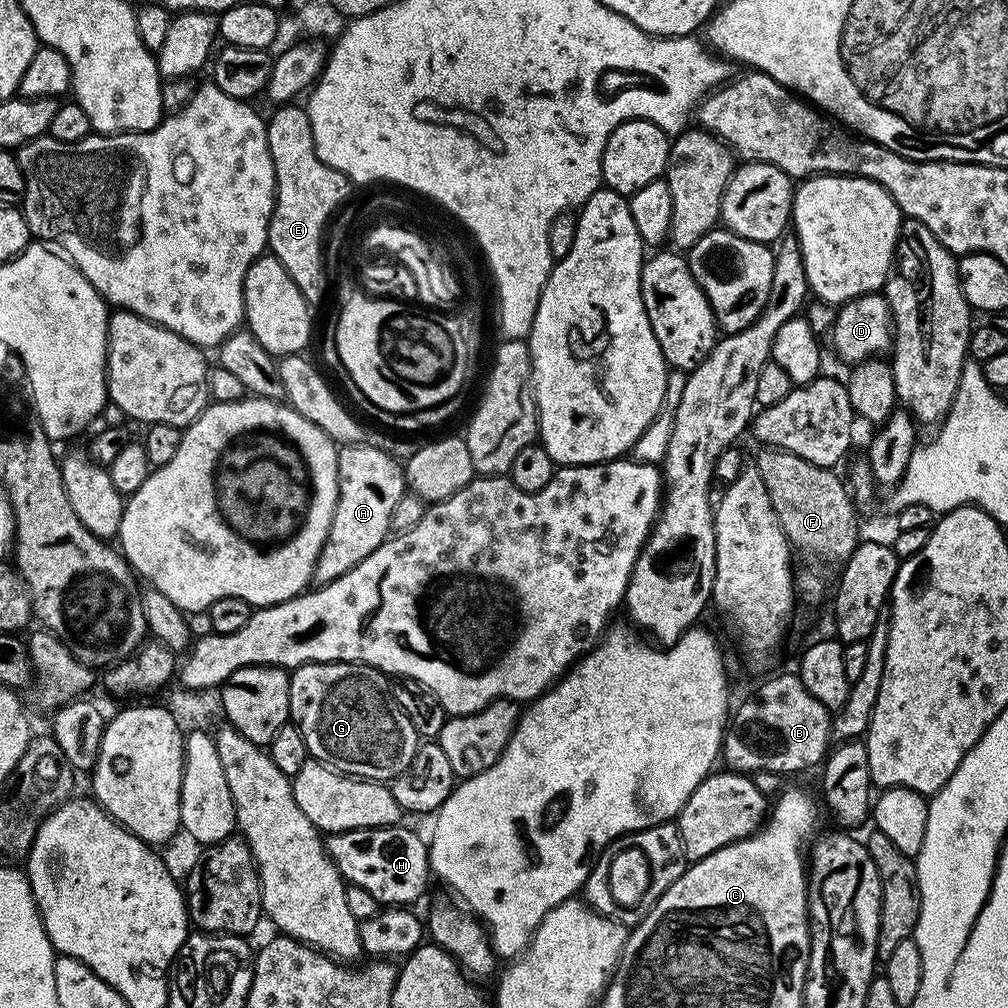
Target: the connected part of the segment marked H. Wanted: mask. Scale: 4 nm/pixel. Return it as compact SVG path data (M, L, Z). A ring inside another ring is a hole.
M405 826L359 828L331 833L325 848L334 866L349 885L366 890L380 906L412 906L428 888L432 867L428 861L428 844Z

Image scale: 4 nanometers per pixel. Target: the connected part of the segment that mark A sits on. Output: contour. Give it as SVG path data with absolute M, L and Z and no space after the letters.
M346 444L338 451L338 502L330 530L326 534L326 542L322 546L322 554L318 554L318 562L314 566L312 578L317 585L334 582L334 578L354 570L354 566L358 566L362 558L370 558L370 554L374 554L374 550L378 550L378 546L389 539L394 506L398 506L398 498L406 494L404 470L401 461L398 462L390 453L375 448L374 444Z

